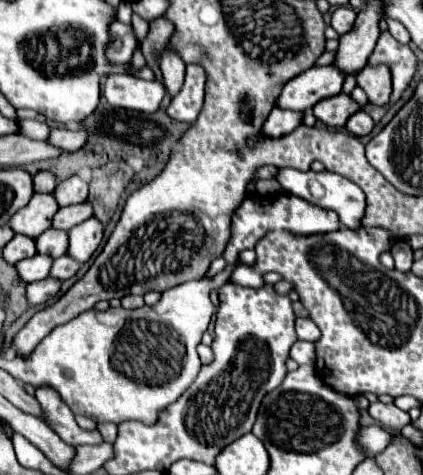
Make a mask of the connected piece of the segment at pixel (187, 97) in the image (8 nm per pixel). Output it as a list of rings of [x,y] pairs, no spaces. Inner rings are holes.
[[[187,66],[185,84],[181,92],[171,100],[167,114],[179,122],[193,124],[203,106],[205,94],[205,70],[201,66]]]

